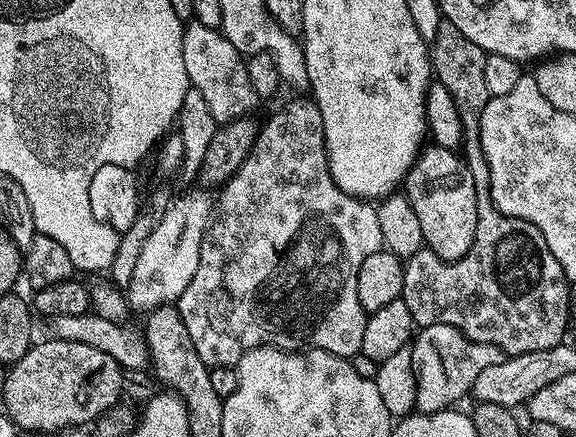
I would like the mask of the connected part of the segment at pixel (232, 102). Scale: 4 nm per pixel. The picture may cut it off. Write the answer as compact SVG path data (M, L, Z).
M191 20L183 27L181 56L185 59L185 72L189 86L201 92L202 98L209 104L215 123L232 122L238 118L254 115L255 105L261 99L253 92L249 84L249 72L244 55L229 44L222 29L205 28L205 24Z

